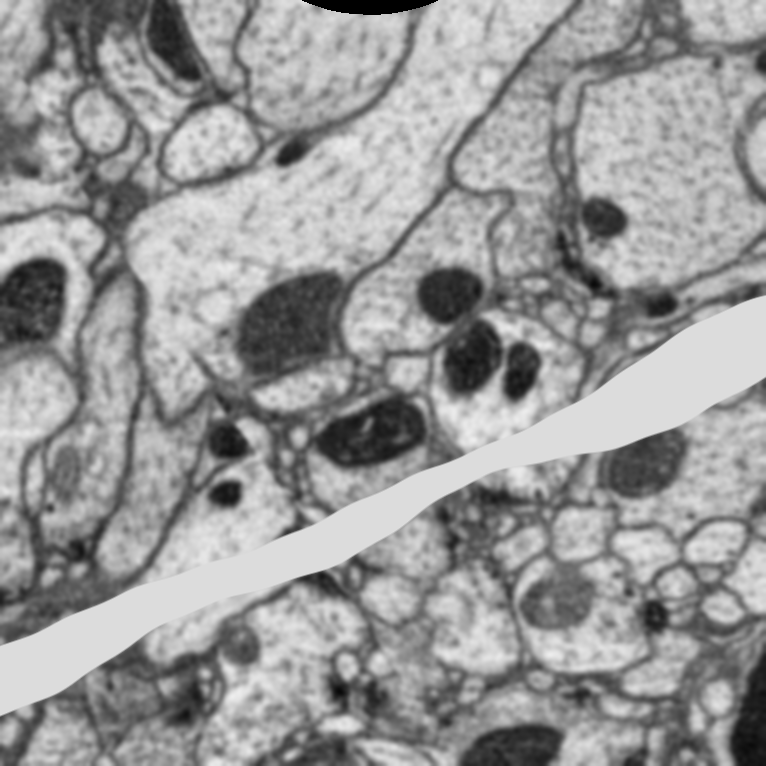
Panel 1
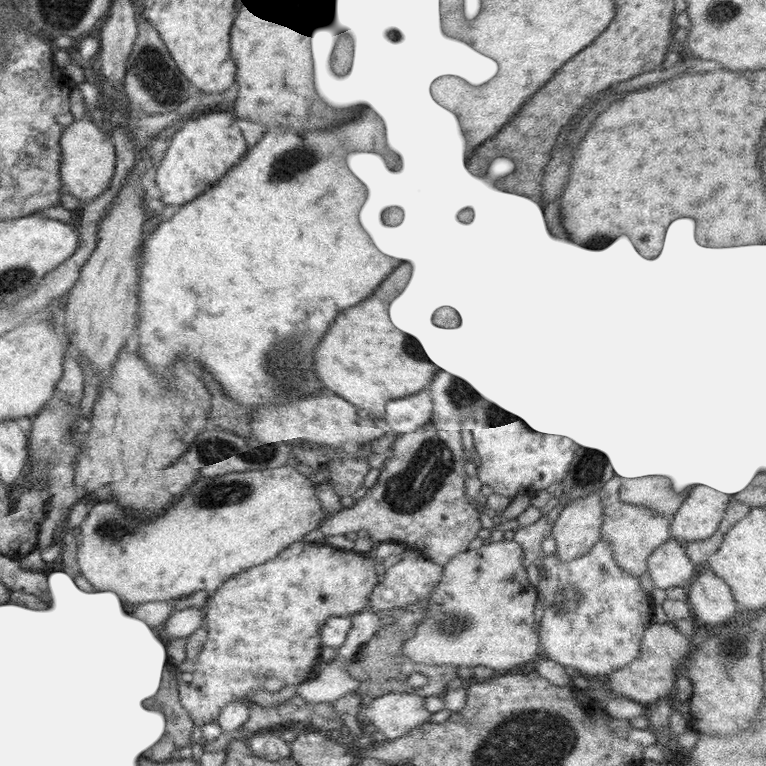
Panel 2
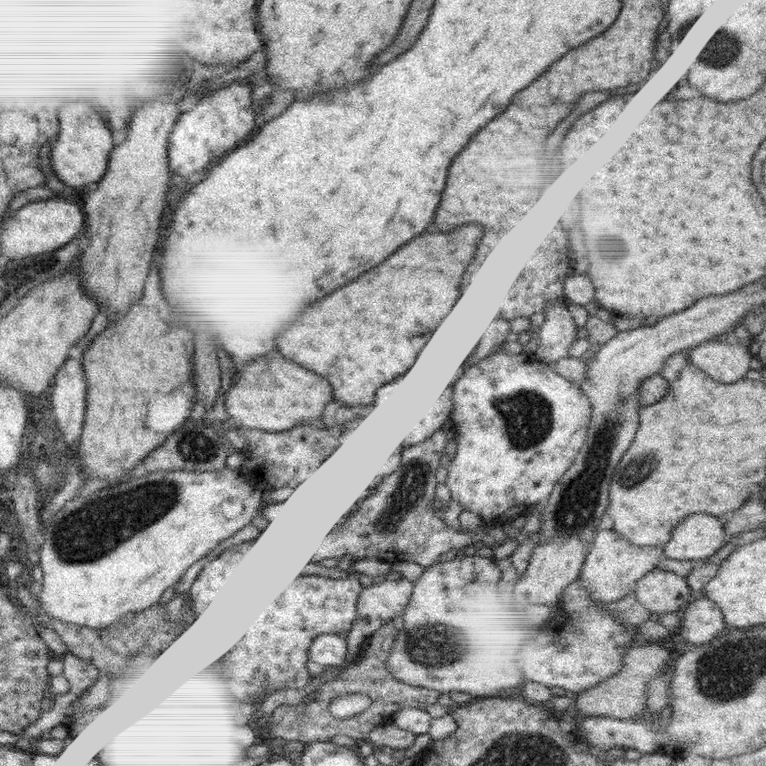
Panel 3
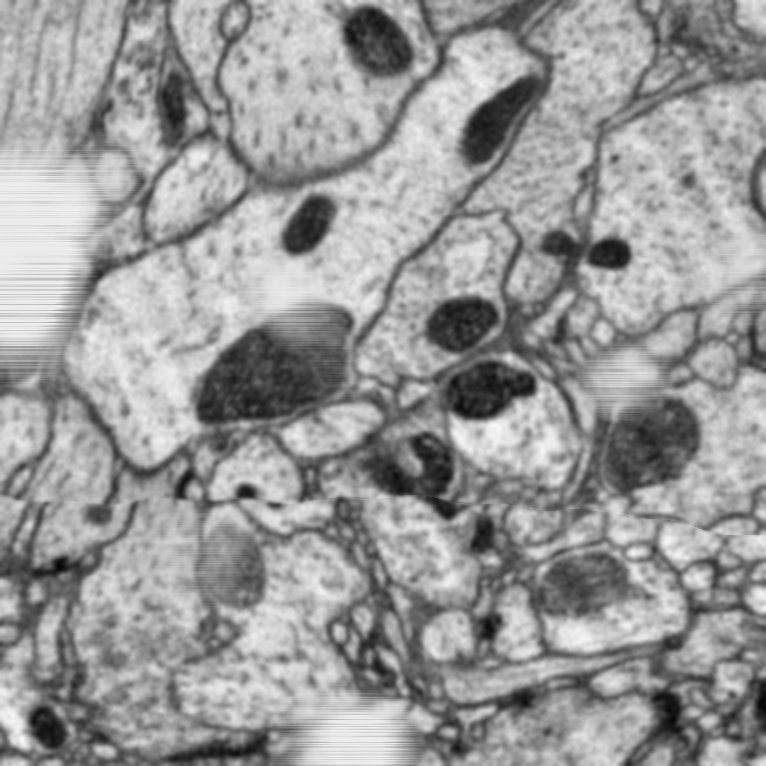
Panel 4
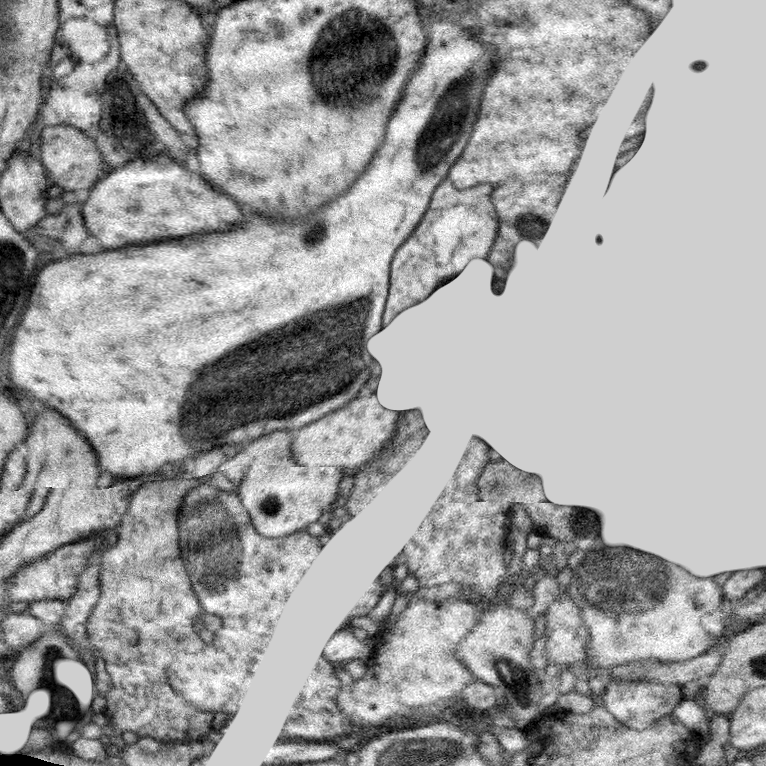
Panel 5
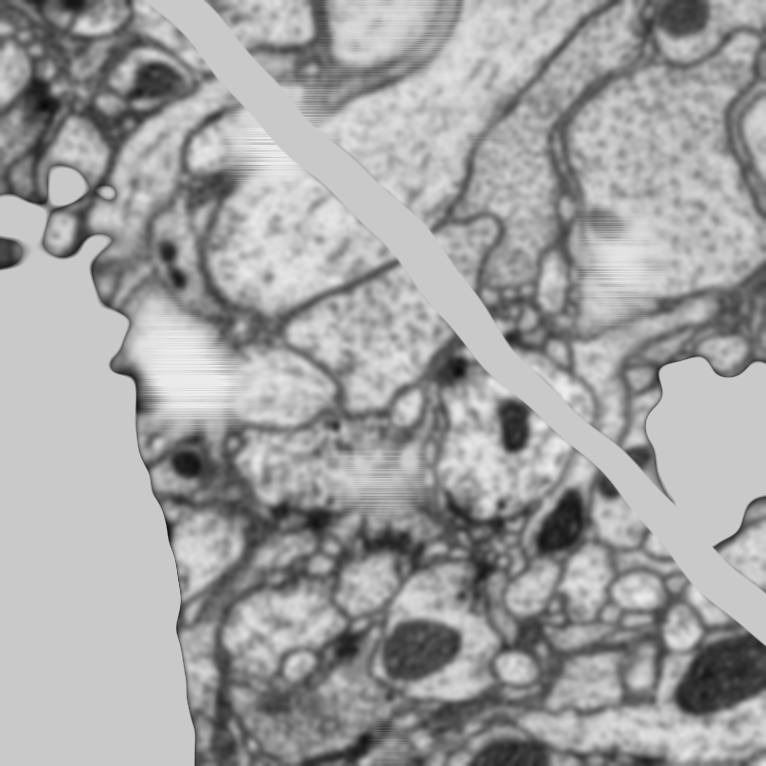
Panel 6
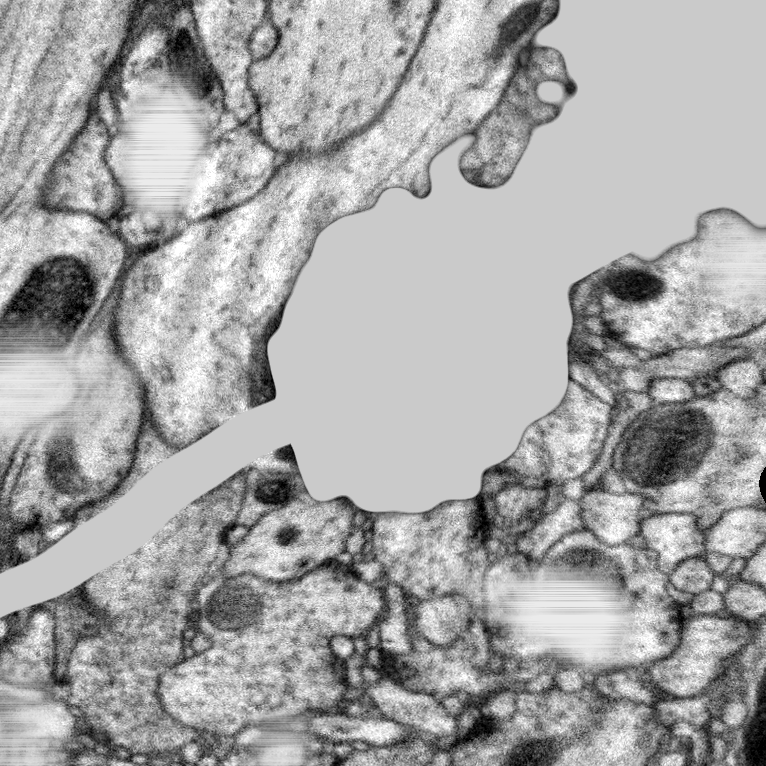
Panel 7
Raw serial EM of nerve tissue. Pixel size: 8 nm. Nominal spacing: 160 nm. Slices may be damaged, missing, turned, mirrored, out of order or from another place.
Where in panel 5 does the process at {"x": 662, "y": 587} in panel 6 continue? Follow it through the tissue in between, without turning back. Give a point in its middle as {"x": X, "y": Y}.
{"x": 737, "y": 587}

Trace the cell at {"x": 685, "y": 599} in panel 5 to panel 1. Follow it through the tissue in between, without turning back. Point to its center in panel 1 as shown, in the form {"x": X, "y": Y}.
{"x": 583, "y": 620}

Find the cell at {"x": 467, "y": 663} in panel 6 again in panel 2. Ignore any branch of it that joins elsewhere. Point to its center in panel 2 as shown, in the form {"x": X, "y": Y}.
{"x": 483, "y": 612}

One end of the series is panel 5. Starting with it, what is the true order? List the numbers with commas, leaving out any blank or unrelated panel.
5, 4, 7, 1, 2, 3, 6

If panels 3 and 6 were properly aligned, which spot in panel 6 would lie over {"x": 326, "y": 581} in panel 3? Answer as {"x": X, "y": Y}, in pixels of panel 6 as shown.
{"x": 313, "y": 584}

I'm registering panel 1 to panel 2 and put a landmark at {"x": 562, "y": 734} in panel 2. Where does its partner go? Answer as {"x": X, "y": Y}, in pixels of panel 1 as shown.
{"x": 544, "y": 745}

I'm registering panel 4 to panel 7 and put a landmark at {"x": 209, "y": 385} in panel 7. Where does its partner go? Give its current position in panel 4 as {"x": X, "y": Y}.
{"x": 179, "y": 386}

